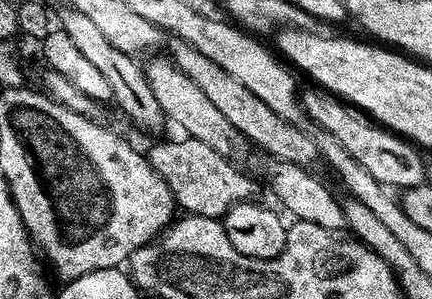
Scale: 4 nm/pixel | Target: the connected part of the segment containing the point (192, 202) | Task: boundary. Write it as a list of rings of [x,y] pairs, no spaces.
[[[181,137],[178,143],[157,143],[147,151],[147,158],[155,173],[163,177],[174,204],[191,215],[221,219],[230,207],[256,200],[261,191],[260,185],[251,176],[244,175],[234,160],[215,153],[215,149],[203,145],[203,141]]]

